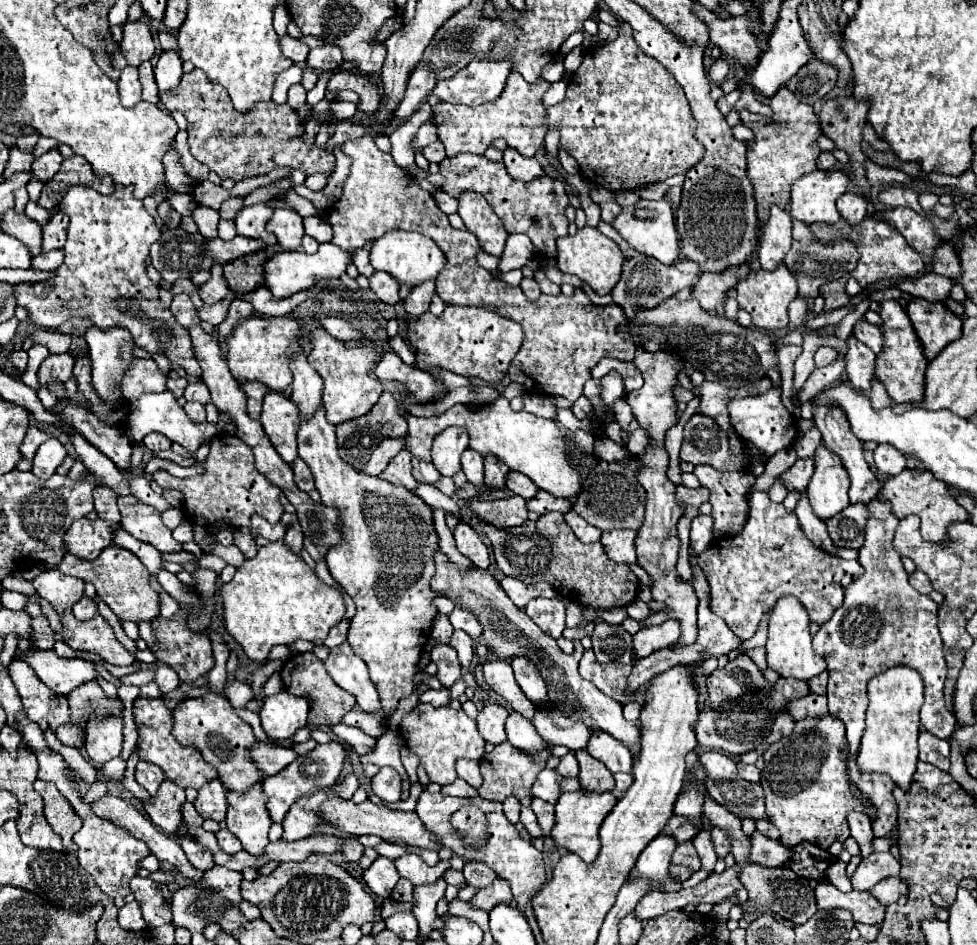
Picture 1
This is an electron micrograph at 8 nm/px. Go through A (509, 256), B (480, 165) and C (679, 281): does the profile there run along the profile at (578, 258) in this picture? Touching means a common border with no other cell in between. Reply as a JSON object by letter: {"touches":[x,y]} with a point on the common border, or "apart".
{"A":"apart","B":{"touches":[555,243]},"C":{"touches":[619,277]}}

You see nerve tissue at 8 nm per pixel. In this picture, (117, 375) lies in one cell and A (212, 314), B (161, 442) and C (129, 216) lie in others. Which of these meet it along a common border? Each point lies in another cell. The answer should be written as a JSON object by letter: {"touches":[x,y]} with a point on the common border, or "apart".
{"A":"apart","B":"apart","C":{"touches":[112,327]}}

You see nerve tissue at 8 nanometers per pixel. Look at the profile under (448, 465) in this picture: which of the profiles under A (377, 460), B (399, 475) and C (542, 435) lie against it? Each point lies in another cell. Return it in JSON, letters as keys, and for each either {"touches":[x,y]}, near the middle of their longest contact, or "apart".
{"A":"apart","B":"apart","C":{"touches":[443,431]}}

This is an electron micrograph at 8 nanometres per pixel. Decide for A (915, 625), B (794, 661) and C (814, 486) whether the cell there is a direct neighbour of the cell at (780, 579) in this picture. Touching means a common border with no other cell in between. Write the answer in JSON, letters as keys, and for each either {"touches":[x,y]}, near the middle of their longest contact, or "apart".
{"A":{"touches":[844,592]},"B":{"touches":[797,600]},"C":"apart"}

